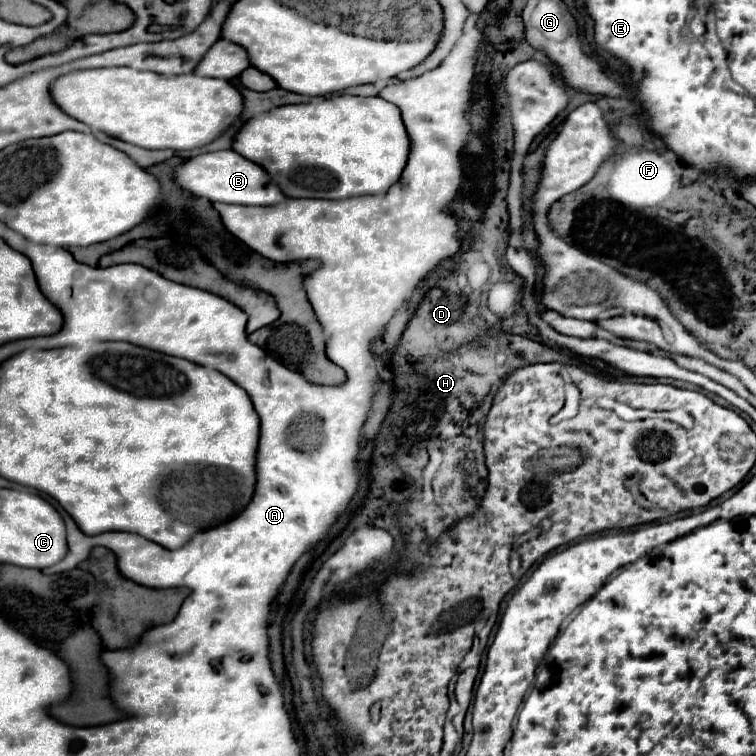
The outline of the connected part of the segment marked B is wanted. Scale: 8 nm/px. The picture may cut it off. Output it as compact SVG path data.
M213 151L191 157L187 163L177 167L175 171L177 183L191 191L193 195L207 197L209 201L231 203L231 205L257 205L257 207L271 207L283 203L285 193L269 179L269 175L261 169L261 165L241 157L235 151Z

